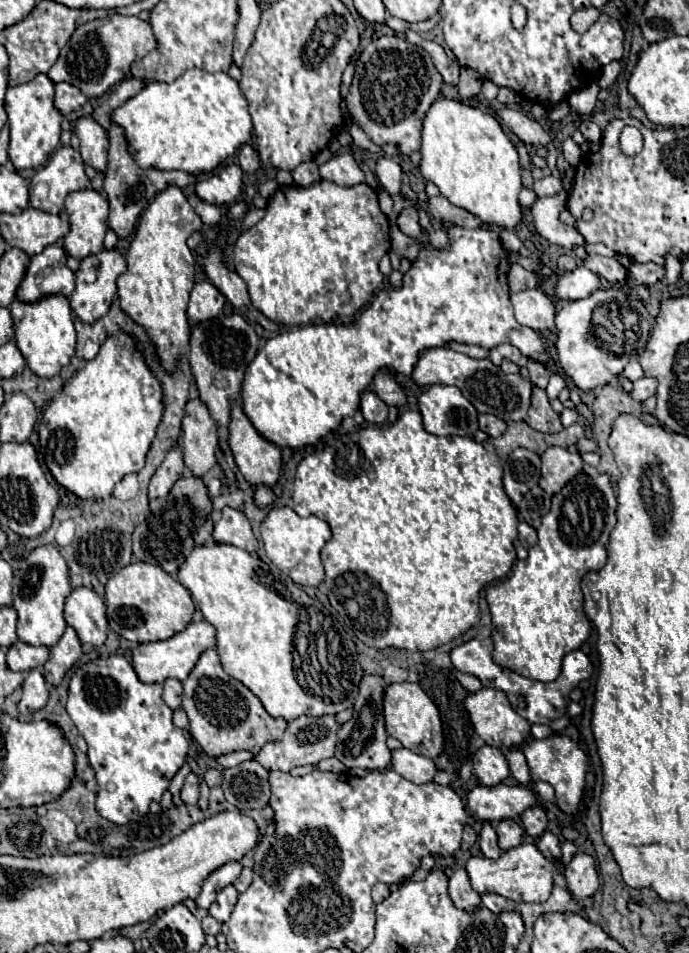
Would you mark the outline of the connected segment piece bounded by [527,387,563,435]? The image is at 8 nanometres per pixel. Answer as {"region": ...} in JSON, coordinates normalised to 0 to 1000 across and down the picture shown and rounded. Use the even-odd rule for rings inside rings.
{"region":[[[779,408],[774,410],[774,423],[768,427],[768,440],[765,444],[776,450],[776,452],[785,452],[785,454],[811,454],[817,450],[814,446],[814,440],[811,435],[800,429],[797,425],[797,419],[794,419],[794,412]]]}

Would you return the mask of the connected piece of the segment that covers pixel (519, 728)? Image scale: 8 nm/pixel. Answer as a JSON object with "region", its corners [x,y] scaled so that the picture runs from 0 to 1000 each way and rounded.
{"region":[[[698,723],[692,727],[684,727],[672,733],[672,740],[681,748],[681,754],[684,754],[684,761],[689,765],[689,769],[713,784],[750,784],[756,782],[759,778],[765,778],[768,773],[768,759],[742,742],[736,729],[727,725],[727,723]]]}

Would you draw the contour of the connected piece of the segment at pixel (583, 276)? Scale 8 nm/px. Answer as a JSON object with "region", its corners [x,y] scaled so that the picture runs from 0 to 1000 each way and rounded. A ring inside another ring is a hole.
{"region":[[[837,280],[835,284],[817,286],[806,297],[806,310],[817,316],[837,316],[855,312],[872,301],[872,293],[852,280]]]}

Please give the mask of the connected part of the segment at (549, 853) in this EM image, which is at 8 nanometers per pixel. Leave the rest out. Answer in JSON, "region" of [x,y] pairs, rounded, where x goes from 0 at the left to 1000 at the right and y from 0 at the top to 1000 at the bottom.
{"region":[[[791,872],[782,880],[779,880],[779,891],[785,895],[791,895],[791,899],[811,899],[811,880],[800,874],[800,872]]]}

